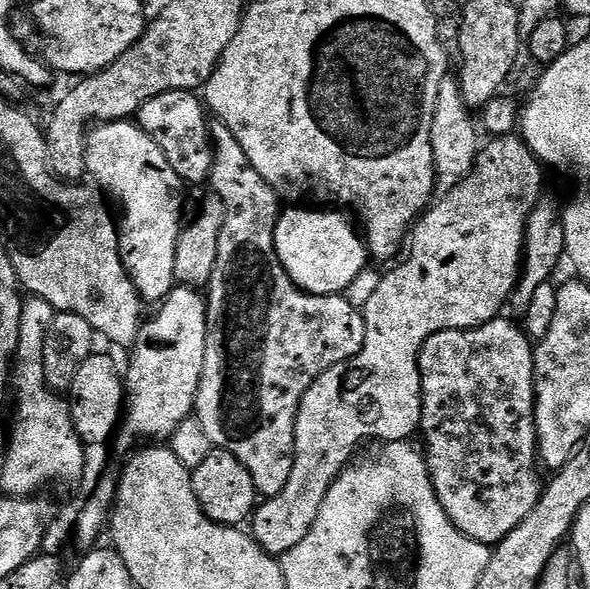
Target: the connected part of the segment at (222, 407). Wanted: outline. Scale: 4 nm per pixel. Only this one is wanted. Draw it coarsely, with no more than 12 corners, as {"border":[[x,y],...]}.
{"border":[[212,129],[218,265],[194,413],[263,498],[359,306],[295,285],[279,194]]}

